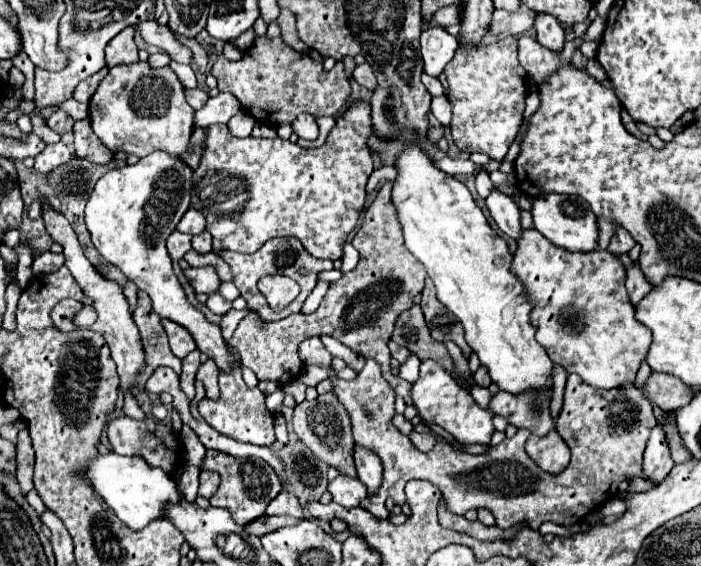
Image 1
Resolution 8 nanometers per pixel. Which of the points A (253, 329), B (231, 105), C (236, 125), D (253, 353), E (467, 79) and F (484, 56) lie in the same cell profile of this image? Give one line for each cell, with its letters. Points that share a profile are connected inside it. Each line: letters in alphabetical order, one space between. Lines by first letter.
A D
B
C
E F

